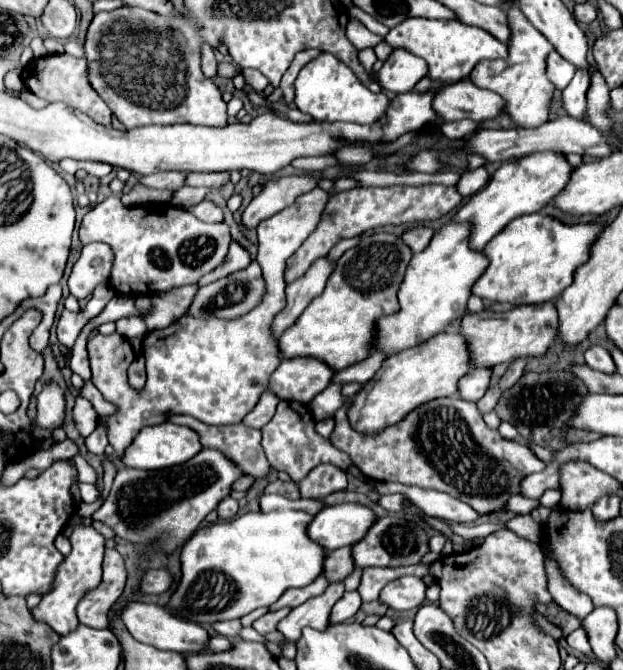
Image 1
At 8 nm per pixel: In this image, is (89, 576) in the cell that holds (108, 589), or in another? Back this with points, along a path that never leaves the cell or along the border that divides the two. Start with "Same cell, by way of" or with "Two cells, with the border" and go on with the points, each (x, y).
Two cells, with the border (80, 623), (77, 616), (79, 605), (86, 596), (86, 593), (89, 593), (101, 583), (104, 551), (108, 545)

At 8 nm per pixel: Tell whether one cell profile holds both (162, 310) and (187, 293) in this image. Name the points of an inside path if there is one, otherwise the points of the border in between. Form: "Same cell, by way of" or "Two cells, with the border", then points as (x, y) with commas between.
Same cell, by way of (174, 299)

